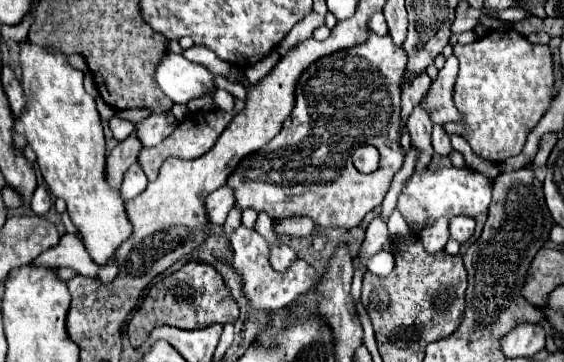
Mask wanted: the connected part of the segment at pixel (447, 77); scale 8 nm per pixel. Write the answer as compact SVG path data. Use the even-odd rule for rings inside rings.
M449 57L427 95L421 99L435 123L463 123L463 115L453 105L453 87L457 79L457 59Z

